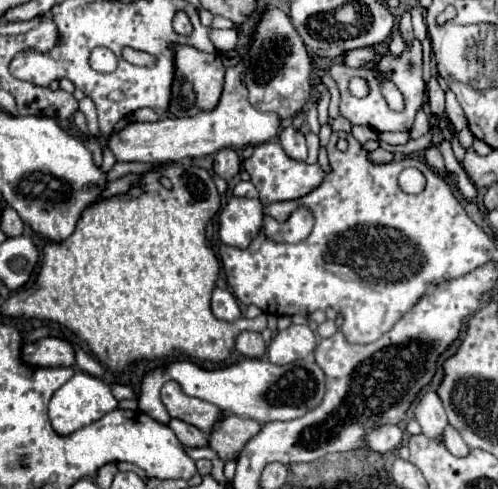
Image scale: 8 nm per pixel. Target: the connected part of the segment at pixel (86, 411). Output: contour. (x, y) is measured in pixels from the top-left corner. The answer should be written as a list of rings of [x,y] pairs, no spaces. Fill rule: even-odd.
[[[78,370],[64,386],[60,386],[54,392],[54,396],[52,396],[50,404],[48,404],[48,418],[50,418],[50,424],[52,424],[56,434],[68,436],[68,434],[80,430],[80,428],[100,420],[102,416],[106,416],[114,408],[118,408],[118,400],[112,396],[110,386],[104,384],[100,378]]]

